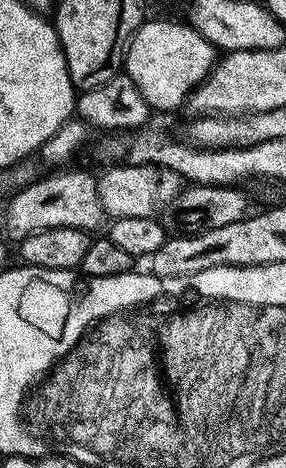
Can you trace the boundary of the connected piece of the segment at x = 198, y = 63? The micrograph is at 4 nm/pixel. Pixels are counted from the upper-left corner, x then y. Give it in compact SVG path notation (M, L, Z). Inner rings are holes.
M147 18L127 45L129 64L125 75L141 90L152 110L171 112L188 103L189 97L217 63L217 48L190 23L170 24Z

